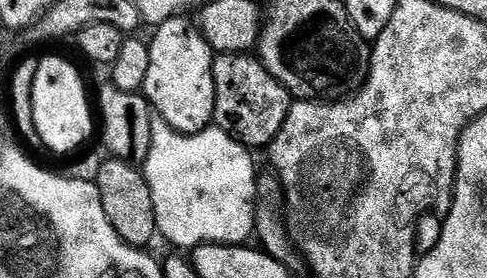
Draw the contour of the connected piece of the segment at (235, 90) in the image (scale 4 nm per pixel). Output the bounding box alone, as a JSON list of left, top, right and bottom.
[213,53,291,150]

